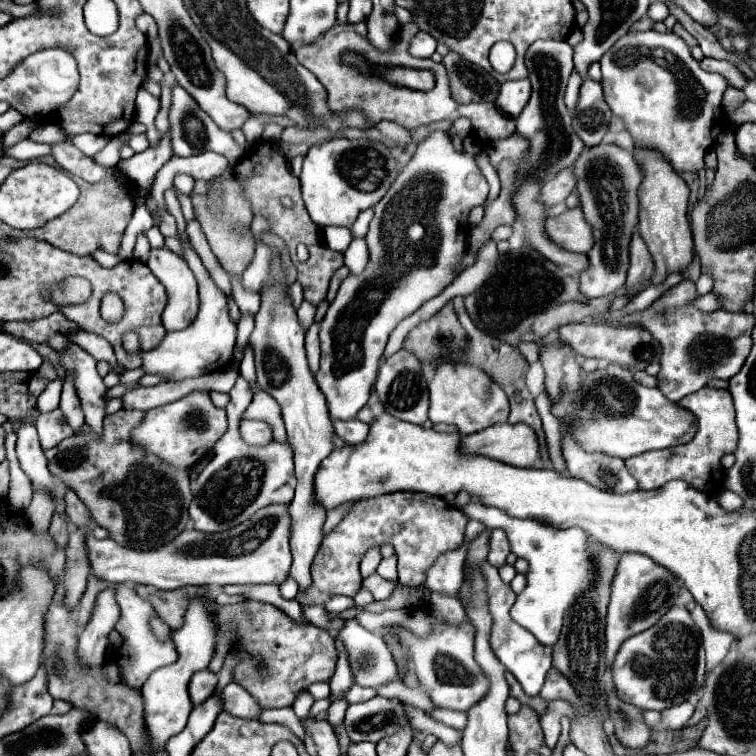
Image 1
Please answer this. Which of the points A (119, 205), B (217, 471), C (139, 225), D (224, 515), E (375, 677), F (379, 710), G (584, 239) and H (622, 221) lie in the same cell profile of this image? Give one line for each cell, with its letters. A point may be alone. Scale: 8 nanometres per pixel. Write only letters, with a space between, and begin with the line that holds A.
A
B D
C
E
F
G
H

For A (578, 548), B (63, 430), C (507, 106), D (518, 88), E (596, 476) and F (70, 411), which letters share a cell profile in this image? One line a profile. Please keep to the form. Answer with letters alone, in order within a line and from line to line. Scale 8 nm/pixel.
A
B
C D
E
F

